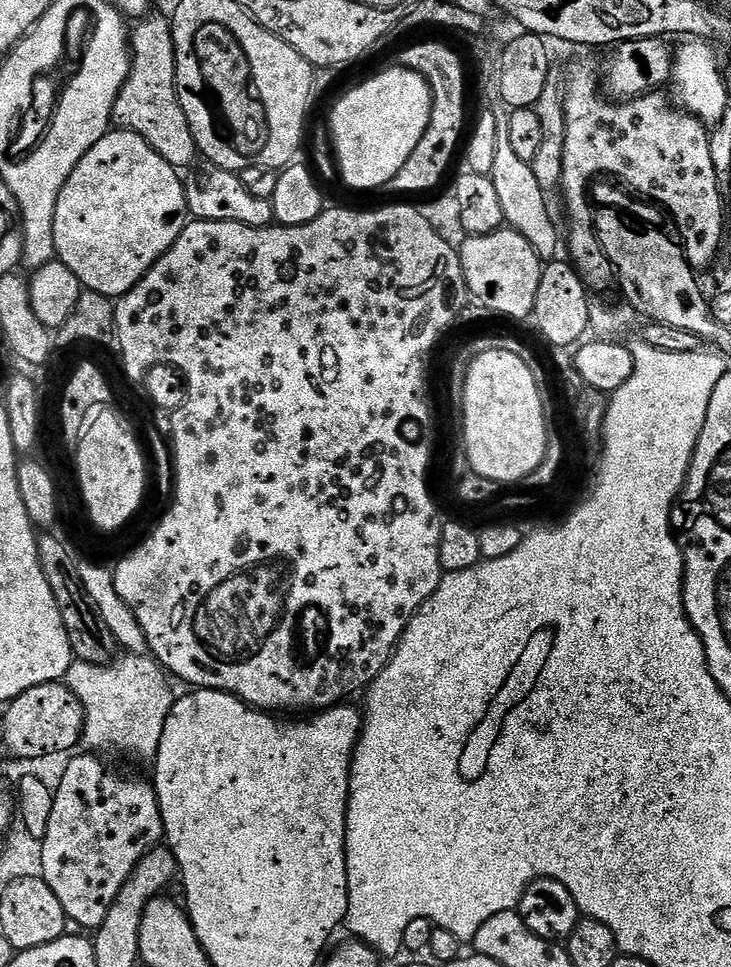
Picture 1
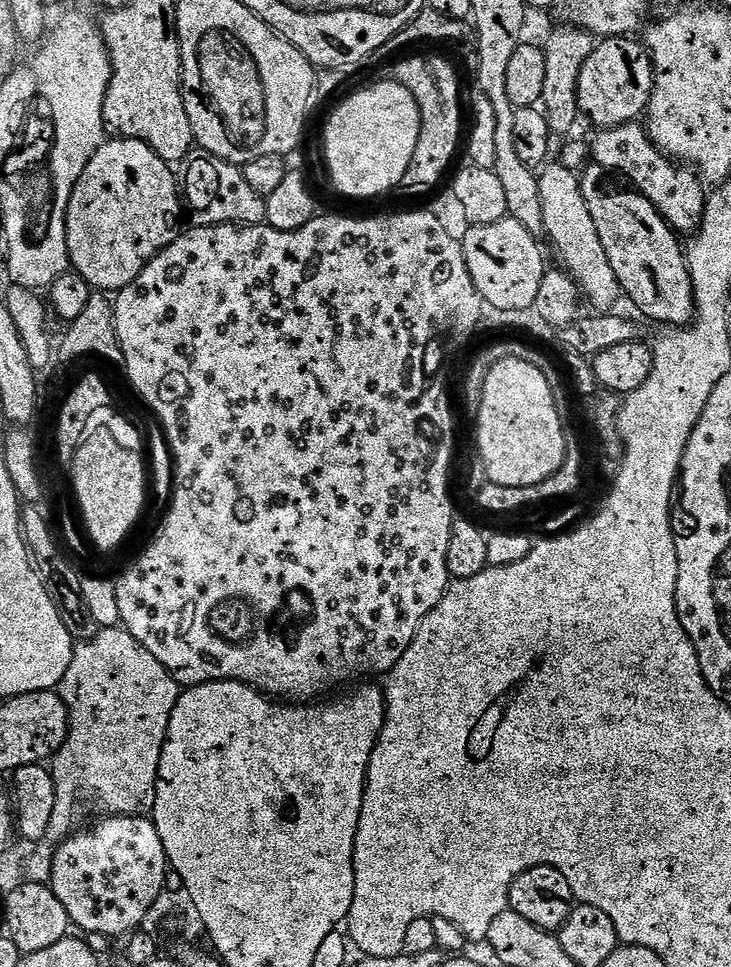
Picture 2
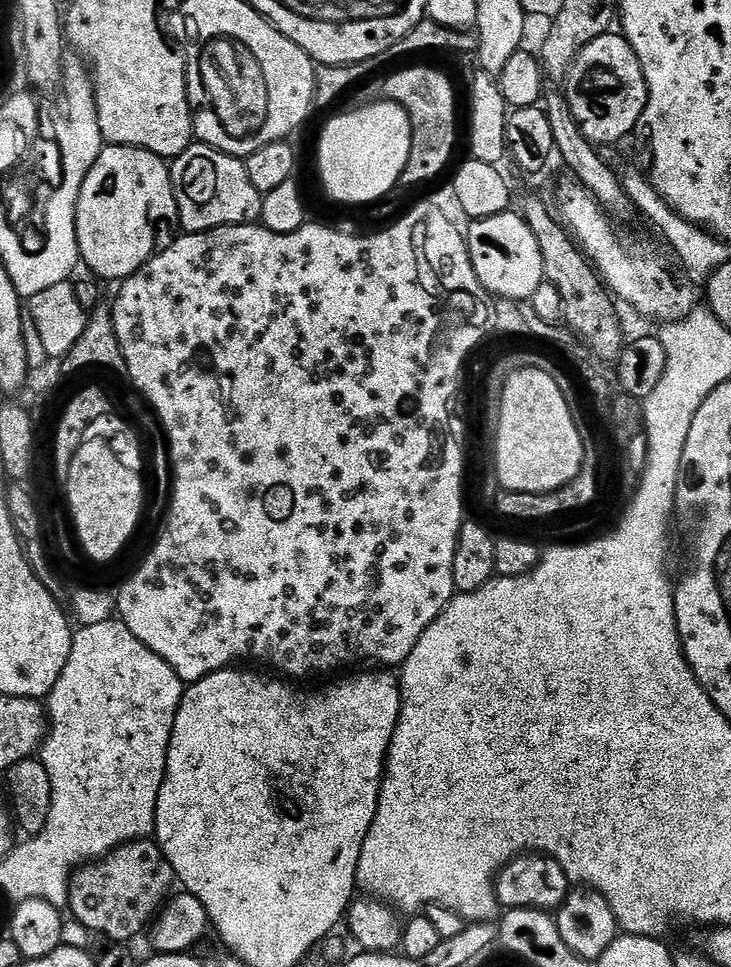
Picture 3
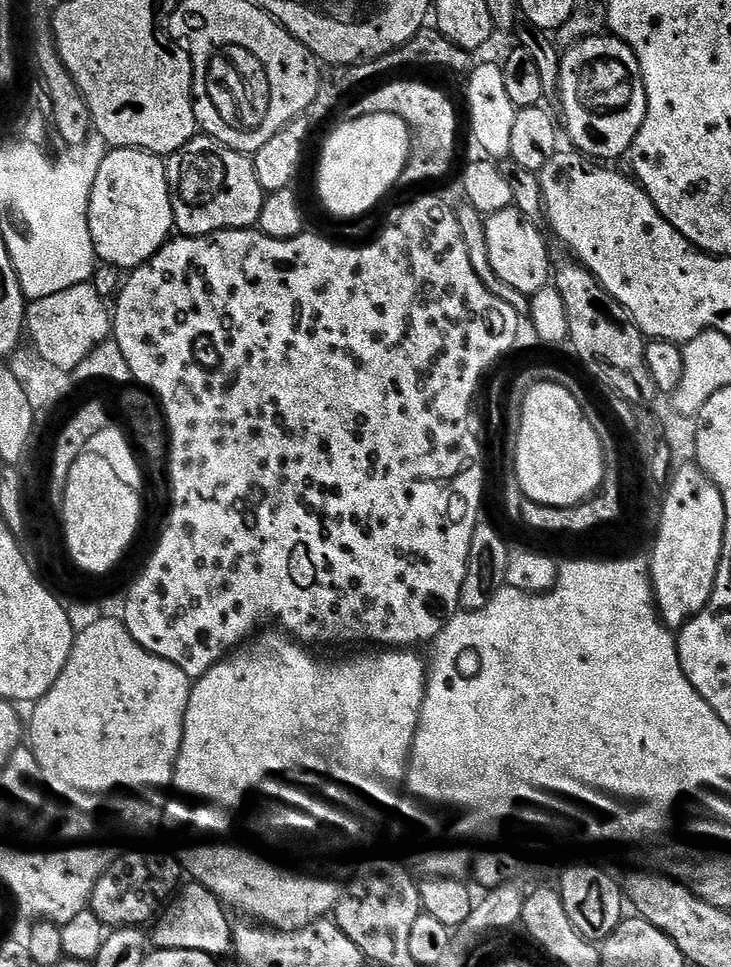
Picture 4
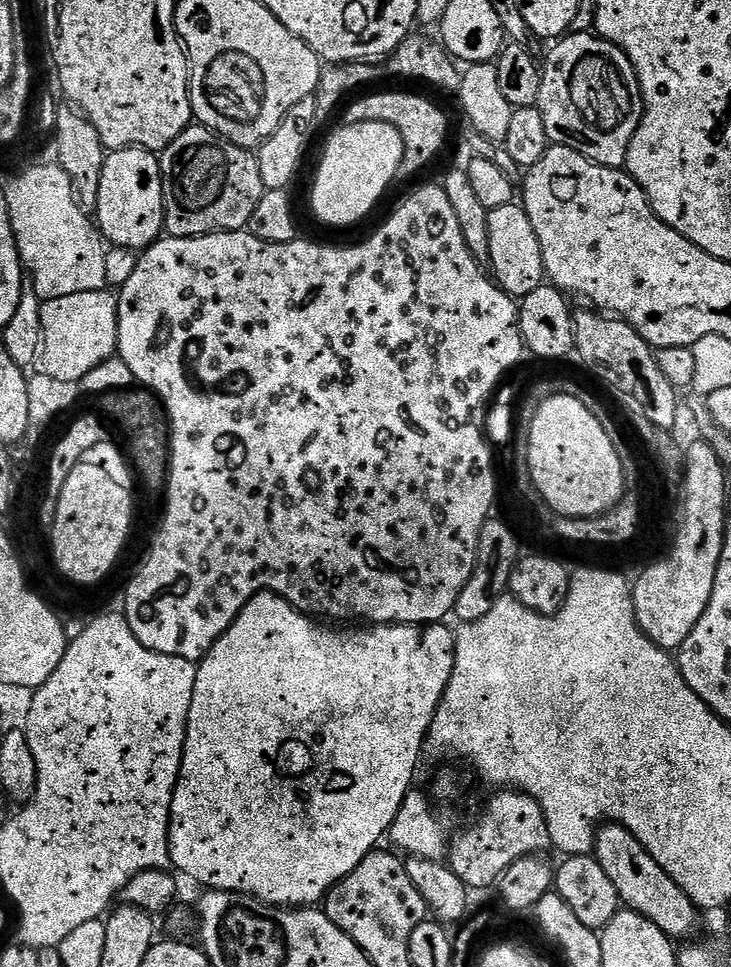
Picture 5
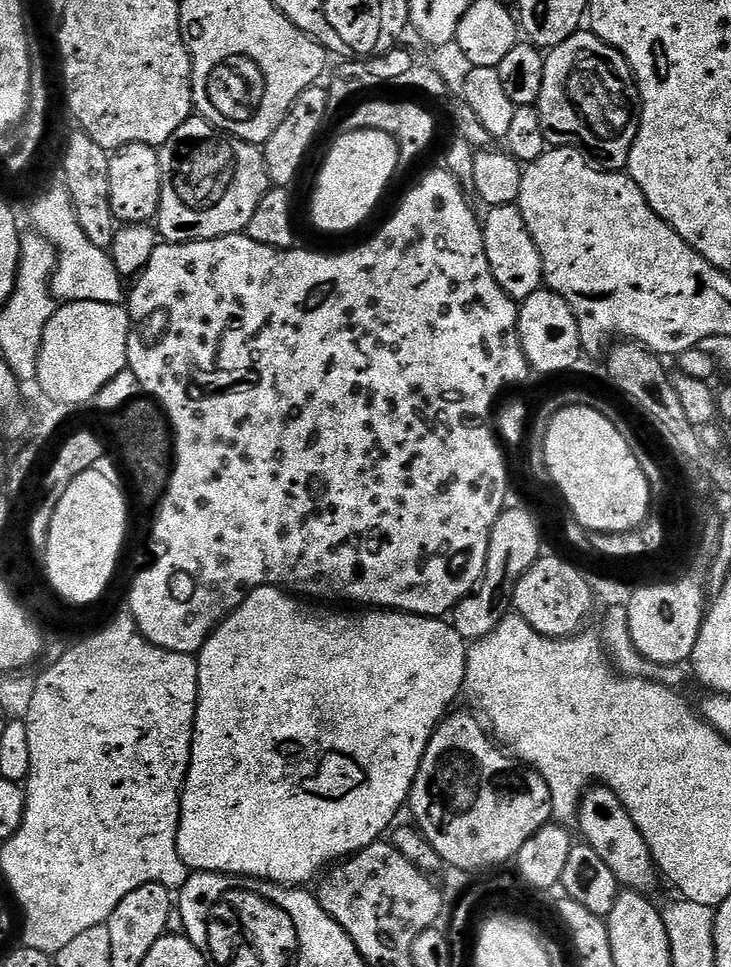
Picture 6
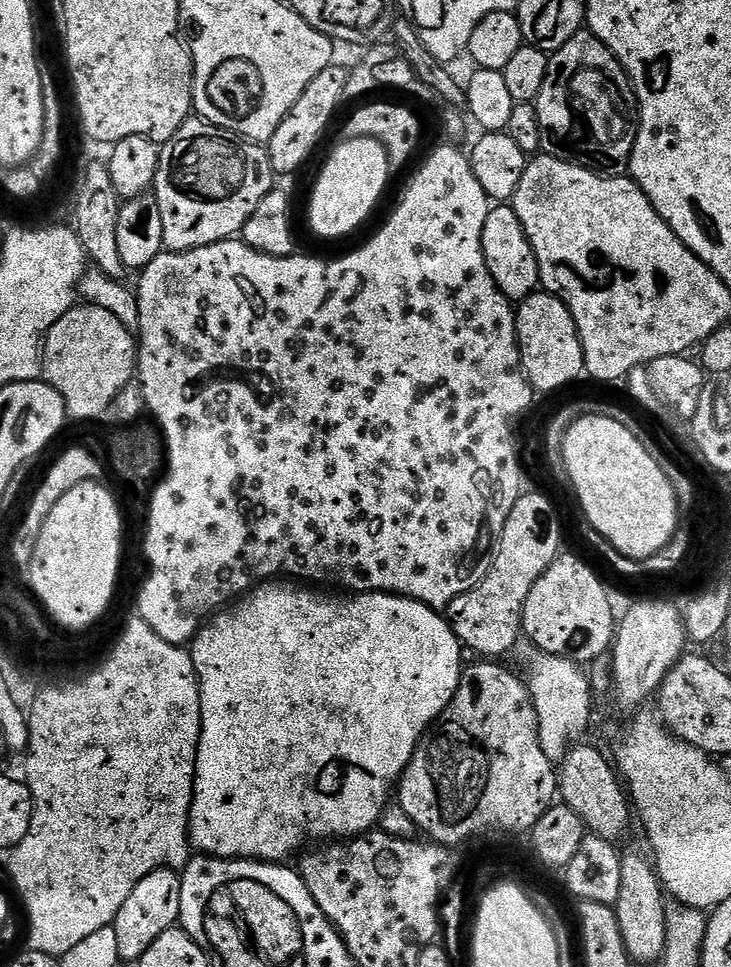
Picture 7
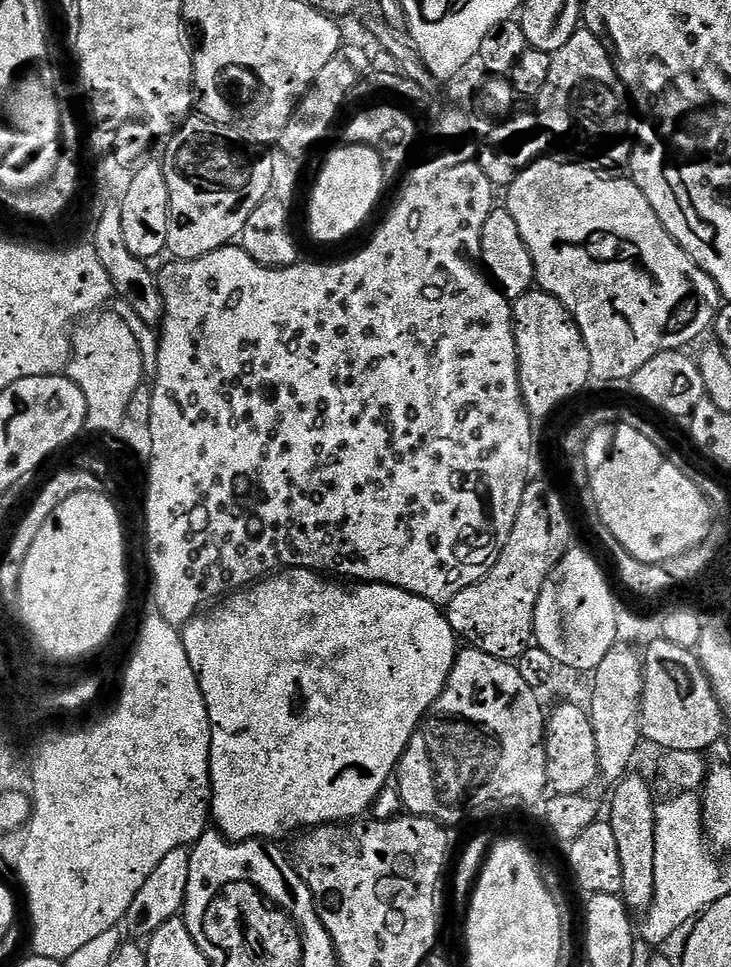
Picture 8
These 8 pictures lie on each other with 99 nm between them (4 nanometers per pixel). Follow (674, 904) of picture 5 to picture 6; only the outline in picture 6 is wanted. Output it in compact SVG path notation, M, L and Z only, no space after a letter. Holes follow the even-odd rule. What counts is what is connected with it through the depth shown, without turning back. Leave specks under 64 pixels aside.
M603 786L589 788L580 803L579 824L580 832L584 835L581 836L583 843L589 844L602 857L602 862L610 866L621 889L651 893L651 888L658 881L658 869L646 846L646 838L642 838L638 826L634 826L634 818L630 818L626 806L618 802L616 794Z

